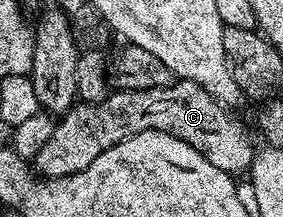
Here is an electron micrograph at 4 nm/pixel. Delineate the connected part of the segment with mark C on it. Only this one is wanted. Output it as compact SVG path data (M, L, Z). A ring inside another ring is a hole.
M178 79L166 86L165 89L141 89L141 90L118 90L110 93L103 101L97 105L79 102L72 106L67 113L60 117L54 125L54 130L45 146L39 150L33 159L34 169L44 177L60 178L61 176L72 175L73 172L84 171L85 168L93 164L102 152L109 148L123 143L131 136L140 132L159 131L168 132L171 136L183 140L191 148L197 149L211 164L216 165L230 174L250 171L251 162L257 153L256 147L251 147L251 138L247 135L247 130L242 122L235 118L228 107L216 100L209 92L205 92L203 86L192 81Z

